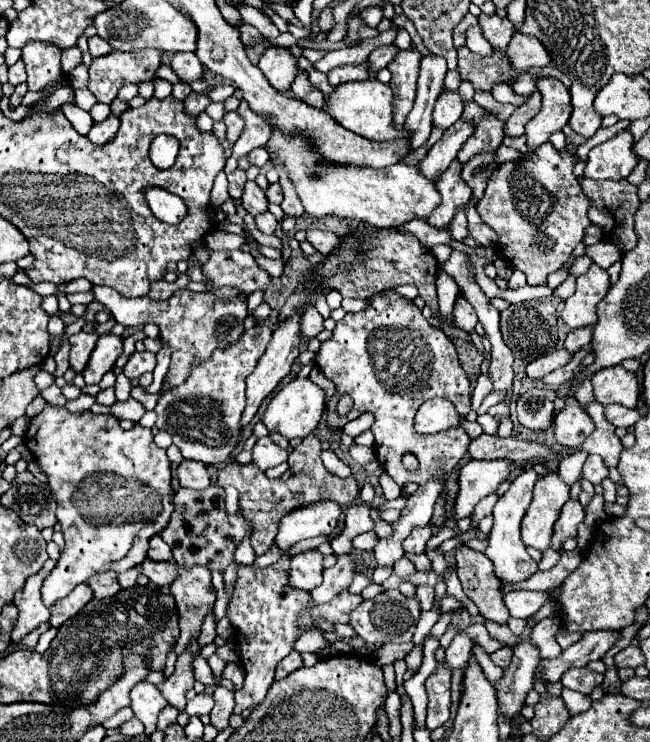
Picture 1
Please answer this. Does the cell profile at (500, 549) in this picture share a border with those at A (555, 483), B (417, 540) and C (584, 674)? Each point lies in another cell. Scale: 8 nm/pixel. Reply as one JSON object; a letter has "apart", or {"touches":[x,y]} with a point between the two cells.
{"A":{"touches":[525,512]},"B":"apart","C":"apart"}

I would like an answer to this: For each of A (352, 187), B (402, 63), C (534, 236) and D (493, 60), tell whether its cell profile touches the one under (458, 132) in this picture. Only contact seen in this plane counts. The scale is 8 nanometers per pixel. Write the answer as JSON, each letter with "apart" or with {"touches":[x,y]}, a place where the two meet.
{"A":{"touches":[423,174]},"B":"apart","C":"apart","D":"apart"}

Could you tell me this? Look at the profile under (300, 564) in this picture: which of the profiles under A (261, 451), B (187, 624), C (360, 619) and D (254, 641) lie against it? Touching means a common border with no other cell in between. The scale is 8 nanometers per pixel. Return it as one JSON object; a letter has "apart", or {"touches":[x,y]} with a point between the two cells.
{"A":"apart","B":"apart","C":"apart","D":{"touches":[288,581]}}

